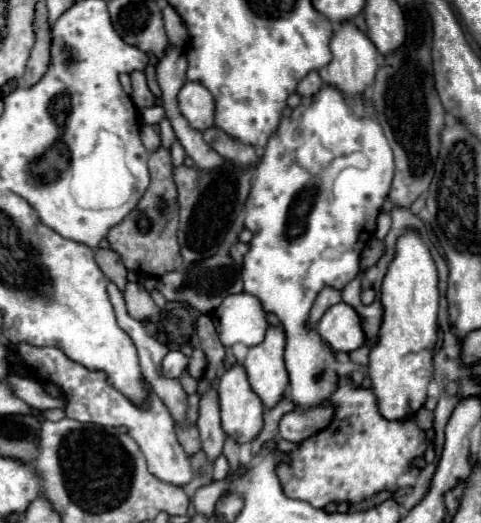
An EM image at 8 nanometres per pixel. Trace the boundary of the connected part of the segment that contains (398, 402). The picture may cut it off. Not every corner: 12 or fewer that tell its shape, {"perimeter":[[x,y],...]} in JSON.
{"perimeter":[[413,229],[381,285],[369,377],[385,419],[423,407],[437,265]]}

